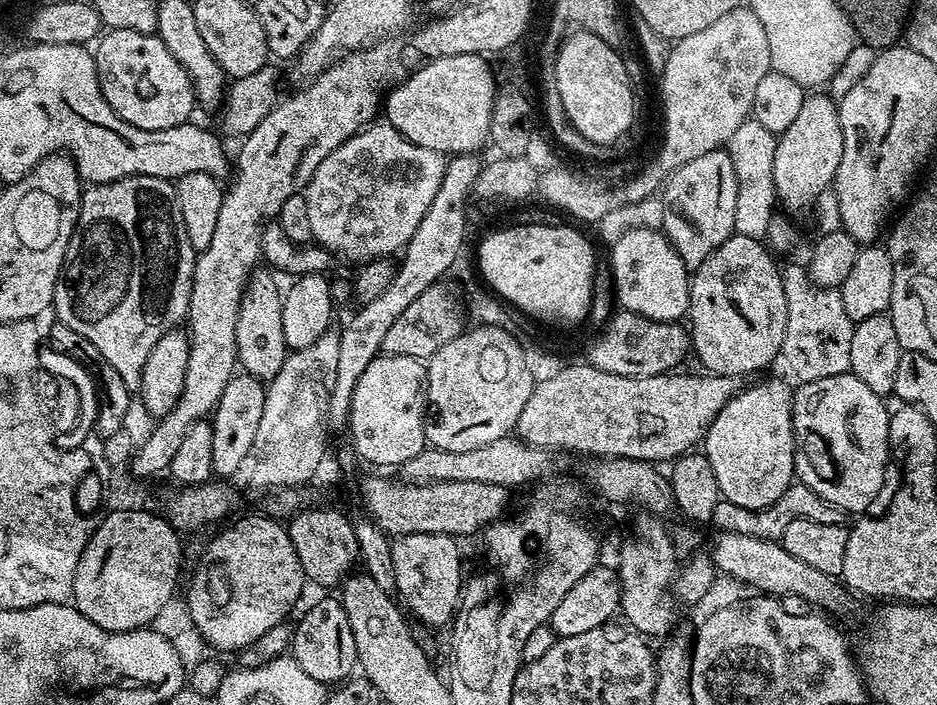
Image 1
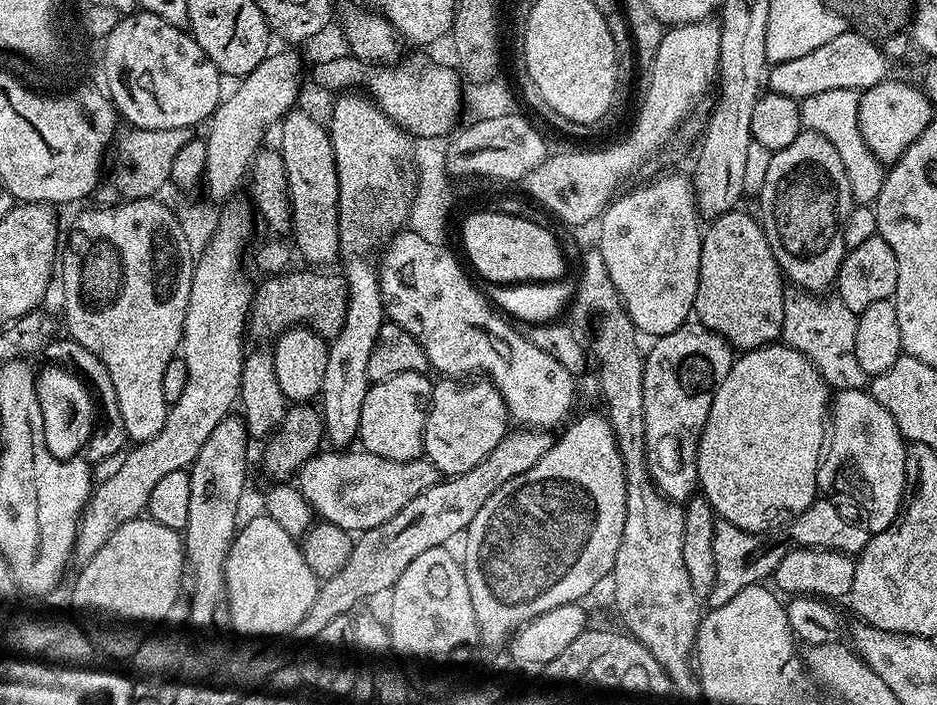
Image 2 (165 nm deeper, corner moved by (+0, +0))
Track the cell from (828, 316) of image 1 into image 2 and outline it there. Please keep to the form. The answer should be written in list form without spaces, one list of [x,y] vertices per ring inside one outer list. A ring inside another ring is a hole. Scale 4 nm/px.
[[[795,286],[785,291],[780,331],[783,343],[801,352],[816,367],[829,389],[864,388],[870,377],[864,373],[862,366],[858,366],[858,358],[854,354],[857,313],[847,308],[839,298],[824,299],[828,298]]]

